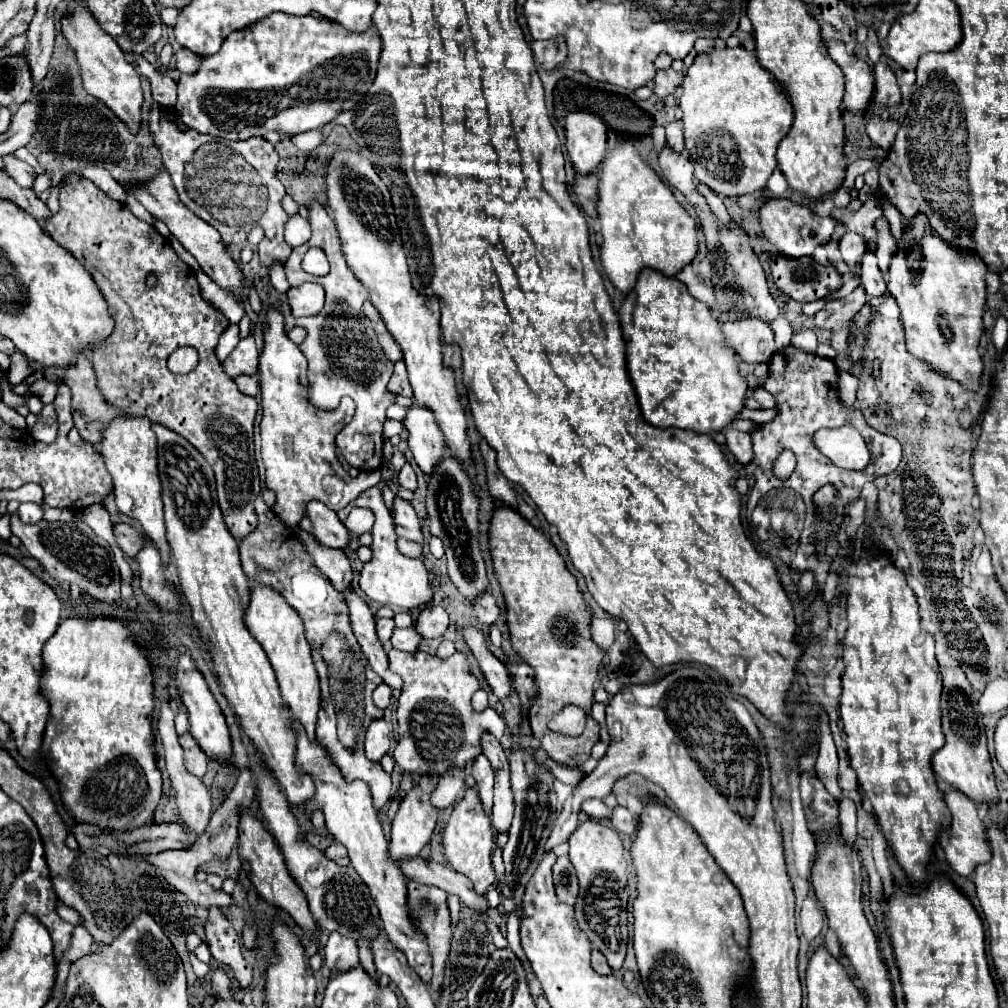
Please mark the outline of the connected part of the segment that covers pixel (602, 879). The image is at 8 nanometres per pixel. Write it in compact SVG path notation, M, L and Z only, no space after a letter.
M588 820L578 826L570 836L570 862L576 868L580 894L574 904L574 918L590 942L608 958L612 970L618 970L626 956L628 946L628 900L636 882L632 880L632 868L624 860L624 846L620 834L612 826L604 826L598 820Z

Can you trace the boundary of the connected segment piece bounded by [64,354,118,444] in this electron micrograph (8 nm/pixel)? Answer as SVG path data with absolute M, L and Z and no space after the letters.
M80 354L74 366L66 368L64 384L72 390L72 418L82 440L100 444L104 438L106 424L118 416L96 386L96 374L92 362Z

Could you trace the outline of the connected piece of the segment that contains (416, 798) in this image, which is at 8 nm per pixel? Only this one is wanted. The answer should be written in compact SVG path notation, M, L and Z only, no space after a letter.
M422 774L420 780L410 790L408 798L404 798L400 802L400 808L392 822L392 838L390 838L392 860L398 862L402 858L418 856L418 852L430 842L430 836L432 836L432 832L436 828L436 820L438 820L438 810L430 804L430 794L436 790L436 784L438 784L438 778L432 778L432 774Z

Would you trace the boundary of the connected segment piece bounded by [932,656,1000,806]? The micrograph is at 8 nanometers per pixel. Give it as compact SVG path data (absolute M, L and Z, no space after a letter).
M950 656L942 658L940 672L942 672L942 680L944 680L942 730L946 736L946 744L932 758L934 772L944 780L944 784L948 788L954 788L954 790L966 794L974 802L992 806L1000 798L998 798L998 790L996 790L996 782L994 782L990 754L986 748L986 730L982 726L982 716L976 710L978 696L974 694L966 674L962 672L960 664L954 658L950 658Z

